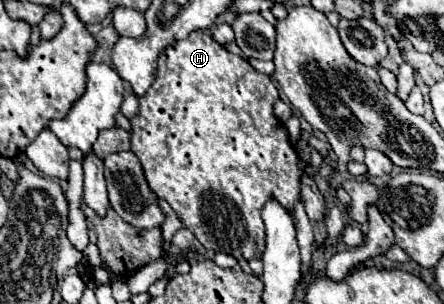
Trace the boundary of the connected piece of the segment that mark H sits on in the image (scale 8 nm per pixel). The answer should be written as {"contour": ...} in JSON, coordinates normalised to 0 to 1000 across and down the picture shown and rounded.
{"contour":[[[444,99],[430,105],[417,132],[399,132],[394,145],[385,145],[381,158],[372,158],[358,184],[358,224],[354,224],[354,257],[345,263],[336,303],[313,329],[313,375],[295,395],[300,434],[295,434],[295,493],[313,513],[318,546],[327,559],[327,586],[336,592],[336,612],[345,618],[345,632],[354,632],[358,651],[376,658],[381,678],[399,697],[403,724],[412,730],[412,743],[421,743],[439,783],[462,809],[475,816],[484,829],[507,829],[529,842],[534,855],[570,855],[570,849],[588,849],[592,816],[597,816],[597,743],[588,724],[588,691],[606,658],[624,658],[642,691],[660,697],[664,664],[673,658],[673,632],[678,632],[678,579],[682,579],[682,553],[673,546],[673,520],[664,500],[660,467],[651,461],[646,421],[637,414],[637,401],[615,375],[615,342],[628,322],[624,283],[610,263],[610,250],[583,243],[574,224],[561,217],[561,204],[543,184],[529,184],[520,171],[511,171],[498,145],[489,145],[466,99]]]}

